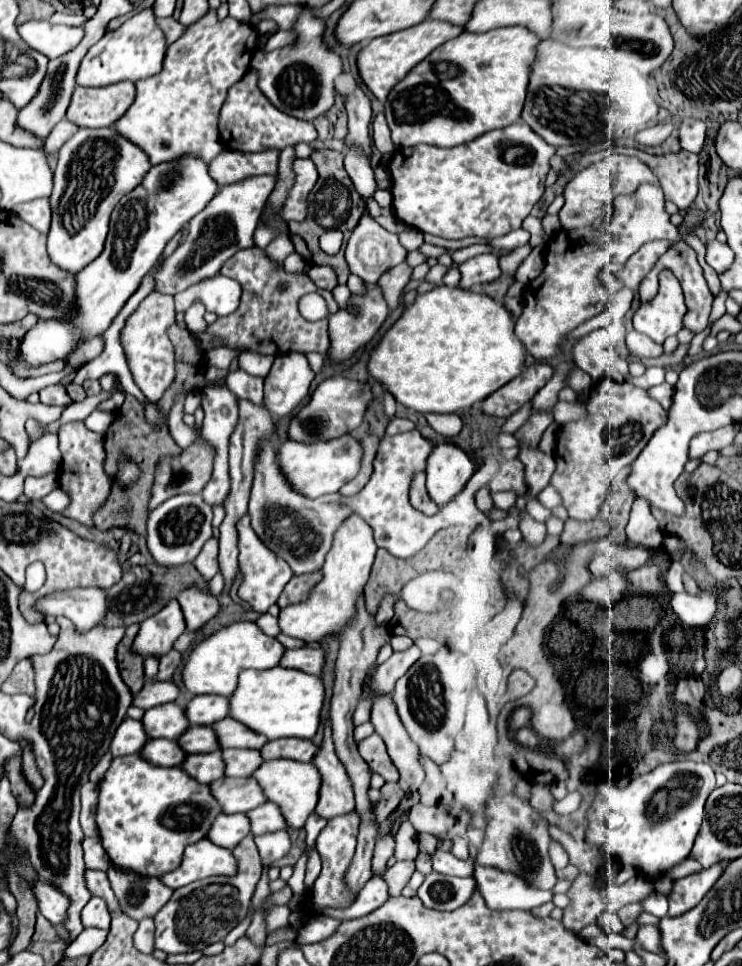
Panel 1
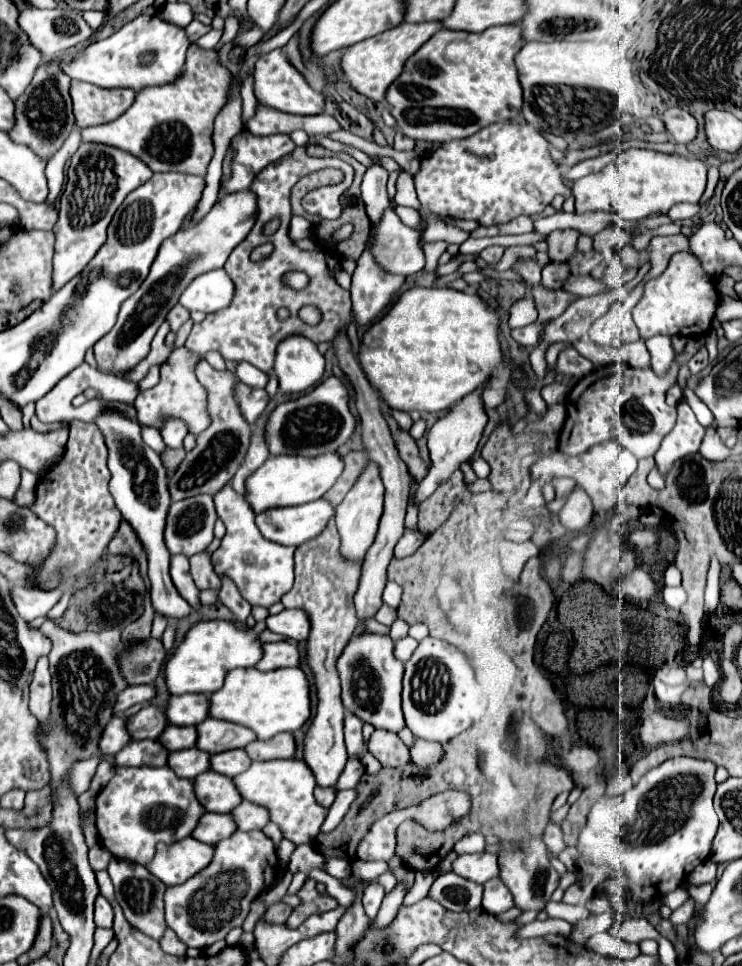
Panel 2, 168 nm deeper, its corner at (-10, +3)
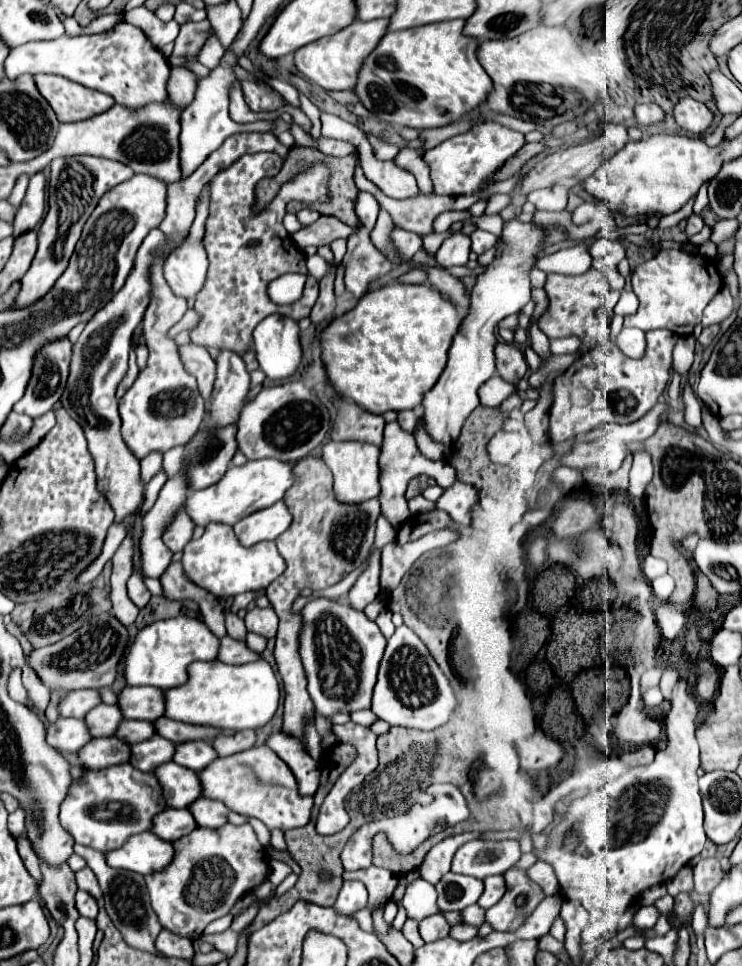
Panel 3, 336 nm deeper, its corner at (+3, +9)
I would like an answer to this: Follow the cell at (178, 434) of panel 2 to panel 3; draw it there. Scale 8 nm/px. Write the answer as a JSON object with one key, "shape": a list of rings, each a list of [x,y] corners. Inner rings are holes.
{"shape":[[[152,452],[142,460],[142,480],[150,482],[150,478],[154,478],[154,474],[162,468],[162,454],[160,452]]]}

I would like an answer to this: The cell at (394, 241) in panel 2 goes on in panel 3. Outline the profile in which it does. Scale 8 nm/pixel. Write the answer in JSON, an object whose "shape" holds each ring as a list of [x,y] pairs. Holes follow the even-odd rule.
{"shape":[[[394,228],[392,230],[392,240],[398,248],[398,252],[402,254],[402,258],[412,258],[420,248],[422,248],[422,236],[408,232],[404,228]]]}

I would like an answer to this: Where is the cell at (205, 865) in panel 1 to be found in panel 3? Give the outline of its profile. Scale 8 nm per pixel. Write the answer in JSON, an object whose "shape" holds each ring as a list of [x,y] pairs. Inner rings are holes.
{"shape":[[[152,832],[134,834],[124,846],[104,854],[106,864],[120,870],[130,870],[136,874],[152,874],[166,868],[172,862],[174,848],[170,842],[160,840]]]}

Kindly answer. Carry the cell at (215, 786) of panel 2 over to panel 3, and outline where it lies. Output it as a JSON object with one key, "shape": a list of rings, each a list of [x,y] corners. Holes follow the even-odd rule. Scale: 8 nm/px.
{"shape":[[[164,762],[154,774],[158,782],[162,782],[162,794],[166,794],[166,804],[170,808],[188,808],[188,804],[200,798],[200,780],[194,770]]]}

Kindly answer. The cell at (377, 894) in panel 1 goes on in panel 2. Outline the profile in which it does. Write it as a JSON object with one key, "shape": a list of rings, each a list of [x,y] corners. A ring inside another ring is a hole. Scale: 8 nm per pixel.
{"shape":[[[371,882],[367,888],[365,888],[365,894],[363,894],[363,906],[365,906],[365,912],[367,916],[373,920],[381,908],[381,902],[383,902],[383,896],[385,896],[385,888],[379,884],[379,882]]]}

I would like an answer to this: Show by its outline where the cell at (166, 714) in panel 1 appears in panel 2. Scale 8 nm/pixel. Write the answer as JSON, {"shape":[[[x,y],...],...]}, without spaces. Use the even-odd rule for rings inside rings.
{"shape":[[[145,706],[133,718],[129,718],[127,726],[133,740],[145,740],[145,738],[155,740],[163,734],[163,728],[169,726],[169,720],[159,706]]]}

